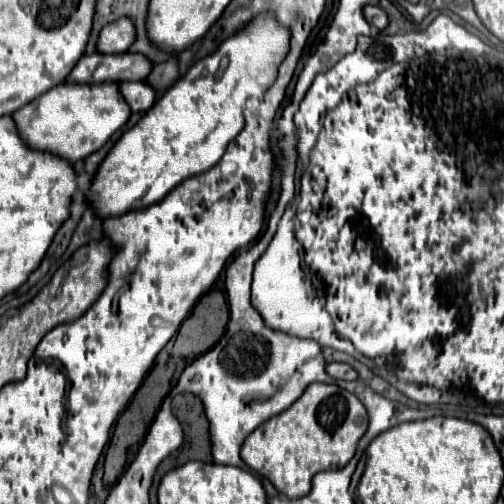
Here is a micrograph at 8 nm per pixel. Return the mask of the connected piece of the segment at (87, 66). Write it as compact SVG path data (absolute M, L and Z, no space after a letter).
M89 54L69 74L69 80L75 82L129 82L129 80L147 80L153 70L153 62L145 54Z

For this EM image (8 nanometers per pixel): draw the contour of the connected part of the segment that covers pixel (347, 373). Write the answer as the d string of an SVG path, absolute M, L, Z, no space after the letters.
M343 362L327 364L327 374L333 376L333 378L339 378L339 380L357 380L359 378L357 370L349 364L343 364Z

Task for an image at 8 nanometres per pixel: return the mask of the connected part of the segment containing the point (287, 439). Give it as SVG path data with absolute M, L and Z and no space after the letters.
M309 384L305 394L289 410L273 416L257 430L253 430L253 434L243 442L241 458L251 470L271 480L281 494L289 498L301 498L311 492L311 480L317 472L345 468L345 464L355 456L357 442L367 432L367 426L369 426L367 408L355 394L339 388L337 384Z

